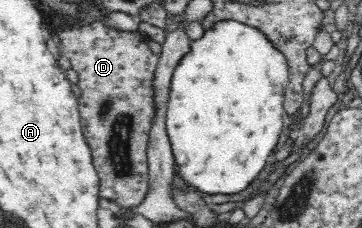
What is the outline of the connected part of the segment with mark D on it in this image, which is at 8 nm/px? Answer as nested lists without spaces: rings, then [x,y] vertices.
[[[99,20],[89,22],[83,27],[74,27],[60,32],[61,52],[71,62],[71,67],[78,73],[81,95],[78,98],[80,126],[85,143],[90,147],[92,162],[99,176],[98,194],[101,198],[117,201],[123,207],[141,205],[149,191],[148,141],[151,118],[153,117],[152,79],[158,55],[147,47],[149,41],[137,30],[113,30]]]

